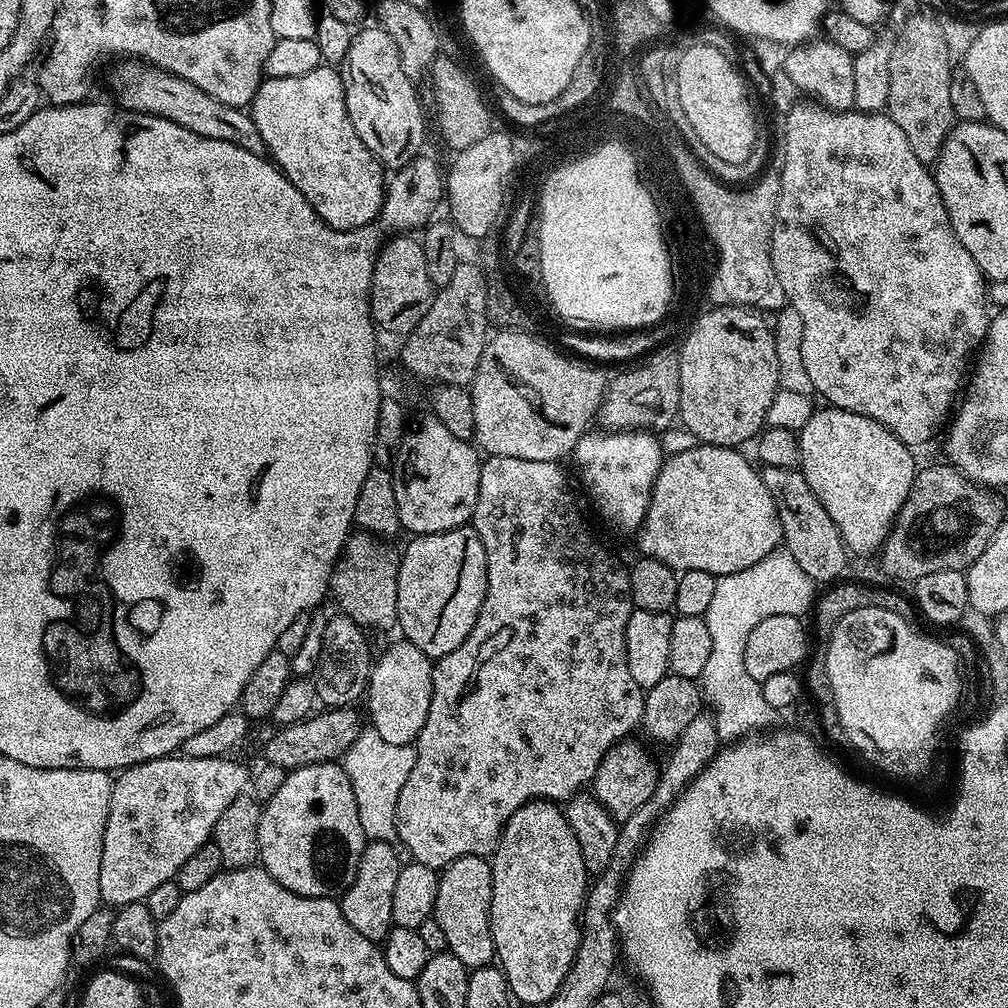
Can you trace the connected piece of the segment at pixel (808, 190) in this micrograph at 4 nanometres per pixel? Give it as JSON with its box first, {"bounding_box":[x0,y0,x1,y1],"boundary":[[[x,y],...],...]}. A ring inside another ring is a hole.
{"bounding_box":[772,102,990,446],"boundary":[[[797,102],[782,122],[782,124],[784,124],[784,145],[782,145],[784,165],[780,171],[782,174],[782,190],[778,194],[776,221],[772,227],[772,265],[774,266],[774,274],[778,274],[778,282],[782,282],[782,290],[784,291],[784,299],[787,307],[798,310],[798,315],[802,318],[802,362],[806,366],[807,376],[810,377],[812,392],[815,393],[817,397],[820,395],[821,398],[824,399],[824,402],[827,402],[831,407],[841,408],[847,412],[853,412],[854,414],[862,414],[866,418],[870,418],[874,422],[886,426],[886,430],[890,430],[894,433],[903,444],[909,446],[924,444],[940,427],[942,427],[941,429],[945,427],[946,421],[949,419],[950,413],[953,411],[954,405],[958,400],[956,391],[959,390],[960,392],[962,385],[965,383],[966,374],[964,376],[964,371],[966,371],[967,368],[969,371],[970,368],[968,355],[973,351],[972,356],[973,353],[981,347],[985,337],[988,335],[990,304],[986,299],[986,277],[978,270],[978,262],[974,262],[974,258],[970,258],[970,250],[966,250],[966,246],[962,246],[962,242],[958,242],[958,238],[950,226],[950,218],[946,214],[946,206],[940,197],[935,175],[930,171],[929,165],[921,162],[918,158],[918,154],[914,154],[914,150],[910,150],[910,142],[906,142],[906,134],[902,134],[898,122],[891,120],[884,112],[870,113],[859,110],[833,112],[832,109],[824,107],[824,105],[819,102],[808,103],[812,104]]]}

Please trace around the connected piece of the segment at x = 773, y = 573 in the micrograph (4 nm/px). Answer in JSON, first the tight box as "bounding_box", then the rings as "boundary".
{"bounding_box":[702,550,817,742],"boundary":[[[786,550],[771,552],[760,562],[754,562],[754,566],[746,566],[746,570],[717,579],[710,610],[706,610],[703,617],[706,626],[710,626],[712,649],[702,677],[702,696],[707,707],[709,704],[713,708],[711,711],[721,741],[735,742],[775,725],[772,723],[778,716],[777,709],[762,698],[760,681],[750,678],[746,670],[746,641],[762,618],[774,614],[807,617],[807,612],[809,615],[813,611],[817,596],[817,585],[804,573],[802,566],[794,562],[794,554]]]}

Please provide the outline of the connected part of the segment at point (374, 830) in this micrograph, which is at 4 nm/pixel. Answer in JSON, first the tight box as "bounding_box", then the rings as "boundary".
{"bounding_box":[342,730,416,844],"boundary":[[[364,730],[342,758],[344,769],[350,778],[350,786],[354,786],[354,802],[358,802],[358,818],[362,822],[362,830],[368,840],[400,844],[396,825],[398,794],[402,794],[402,786],[406,786],[410,770],[414,770],[415,757],[416,750],[413,745],[394,746],[391,742],[384,741],[382,734]]]}

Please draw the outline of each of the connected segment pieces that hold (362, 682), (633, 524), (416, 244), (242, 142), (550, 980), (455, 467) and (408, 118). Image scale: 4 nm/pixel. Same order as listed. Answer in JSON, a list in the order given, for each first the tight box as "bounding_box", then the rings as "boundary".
[{"bounding_box":[314,615,374,706],"boundary":[[[329,615],[326,634],[322,634],[322,654],[314,673],[316,694],[324,706],[352,706],[365,695],[368,677],[374,663],[373,653],[368,653],[365,629],[346,615]]]},{"bounding_box":[576,430,666,533],"boundary":[[[589,430],[576,444],[576,468],[585,490],[592,495],[597,514],[624,532],[635,533],[644,525],[652,487],[664,465],[666,452],[660,449],[660,440],[656,436],[659,435],[648,430]]]},{"bounding_box":[372,234,434,338],"boundary":[[[396,234],[376,254],[372,271],[372,319],[379,331],[393,332],[403,338],[422,322],[422,314],[430,310],[434,289],[426,270],[424,245],[412,234]]]},{"bounding_box":[108,62,265,155],"boundary":[[[140,62],[117,64],[120,65],[108,76],[108,84],[116,95],[115,103],[121,109],[166,118],[202,138],[230,142],[234,146],[242,146],[242,150],[250,150],[250,154],[265,155],[262,134],[258,134],[258,126],[254,126],[251,115],[245,109],[226,106],[226,102],[218,102],[218,98],[210,98],[210,94],[198,90],[194,82],[186,82],[172,72],[165,72],[155,66],[145,66]]]},{"bounding_box":[490,800,590,1006],"boundary":[[[527,800],[521,808],[514,810],[514,814],[510,814],[510,818],[504,824],[504,828],[500,831],[500,841],[496,843],[496,851],[490,857],[490,863],[492,865],[490,934],[494,938],[495,959],[498,961],[498,967],[504,972],[509,993],[515,999],[517,996],[524,1004],[546,1006],[554,998],[554,994],[558,994],[558,990],[576,957],[576,951],[580,945],[580,925],[584,910],[584,897],[588,895],[590,887],[590,873],[582,862],[582,850],[578,850],[578,838],[574,838],[574,830],[570,830],[570,822],[564,817],[563,807],[559,803],[550,800]]]},{"bounding_box":[390,418,481,536],"boundary":[[[429,418],[422,421],[416,429],[414,428],[405,431],[402,446],[396,452],[396,462],[390,469],[401,529],[408,534],[425,536],[465,527],[471,521],[472,511],[478,498],[481,453],[469,441],[454,438],[454,434],[450,434],[450,430],[446,430],[446,426],[442,426],[442,422],[438,419]]]},{"bounding_box":[338,26,424,170],"boundary":[[[379,26],[357,31],[338,71],[344,80],[344,101],[350,122],[381,165],[395,170],[424,140],[424,112],[420,109],[417,85],[406,78],[394,38]]]}]

